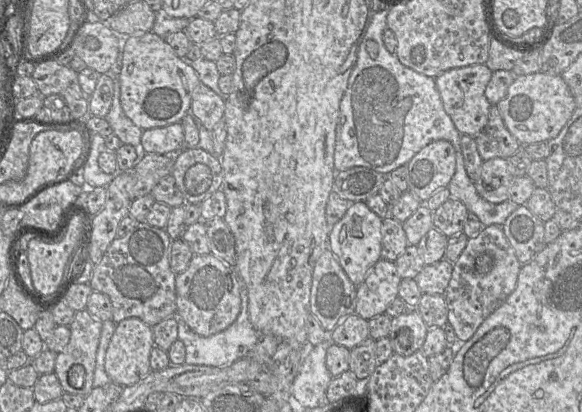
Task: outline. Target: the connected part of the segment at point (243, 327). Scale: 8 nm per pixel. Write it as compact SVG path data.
M240 281L241 310L237 319L225 330L208 336L200 336L193 332L186 323L178 318L178 339L186 349L185 363L204 366L228 366L245 357L259 339L259 332L253 327L248 312L248 292Z

